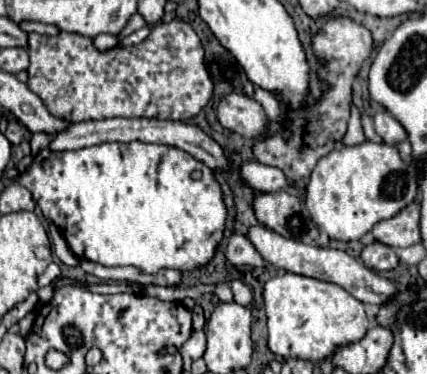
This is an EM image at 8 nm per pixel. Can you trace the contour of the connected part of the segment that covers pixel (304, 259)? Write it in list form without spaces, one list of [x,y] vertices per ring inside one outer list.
[[[250,227],[248,239],[254,243],[254,247],[260,251],[260,255],[268,263],[272,263],[274,267],[286,269],[290,273],[298,273],[298,275],[306,275],[306,277],[314,277],[314,279],[336,283],[342,289],[346,289],[352,297],[362,301],[362,303],[372,303],[372,305],[380,307],[380,305],[388,303],[388,299],[392,299],[392,295],[396,295],[396,285],[392,281],[388,281],[388,279],[380,277],[376,271],[364,267],[358,259],[350,257],[346,251],[304,245],[300,241],[284,239],[282,235],[276,235],[274,231],[270,231],[266,227]]]

